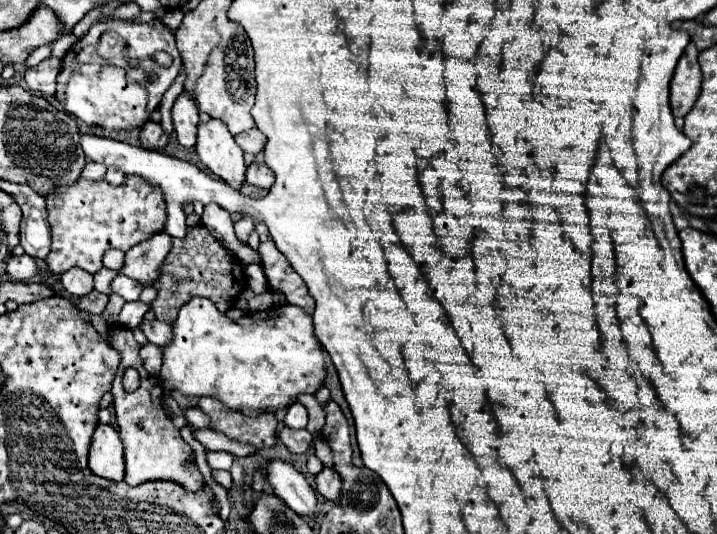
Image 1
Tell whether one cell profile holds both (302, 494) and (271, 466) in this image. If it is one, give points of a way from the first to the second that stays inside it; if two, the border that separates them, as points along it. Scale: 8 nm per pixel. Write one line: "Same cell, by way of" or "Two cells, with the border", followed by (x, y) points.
Same cell, by way of (298, 486)

